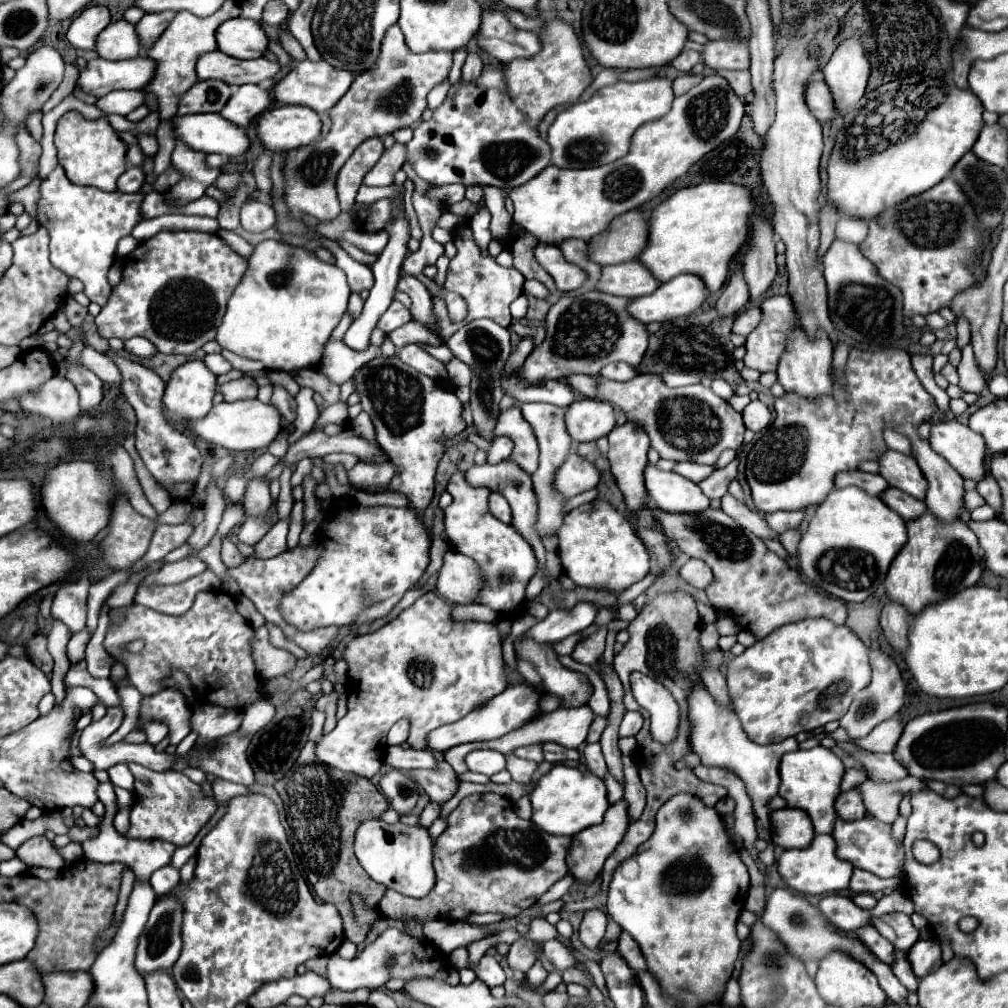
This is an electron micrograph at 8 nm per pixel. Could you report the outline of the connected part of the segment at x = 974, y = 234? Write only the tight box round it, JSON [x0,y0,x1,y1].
[860,175,982,317]

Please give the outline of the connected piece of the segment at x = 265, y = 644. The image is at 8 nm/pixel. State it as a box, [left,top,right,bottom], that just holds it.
[250,627,296,679]

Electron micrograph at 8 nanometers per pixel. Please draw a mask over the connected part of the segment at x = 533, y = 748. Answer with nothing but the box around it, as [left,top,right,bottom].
[514,743,544,763]

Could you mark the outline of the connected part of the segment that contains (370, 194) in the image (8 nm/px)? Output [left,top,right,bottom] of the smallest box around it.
[355,185,404,205]

